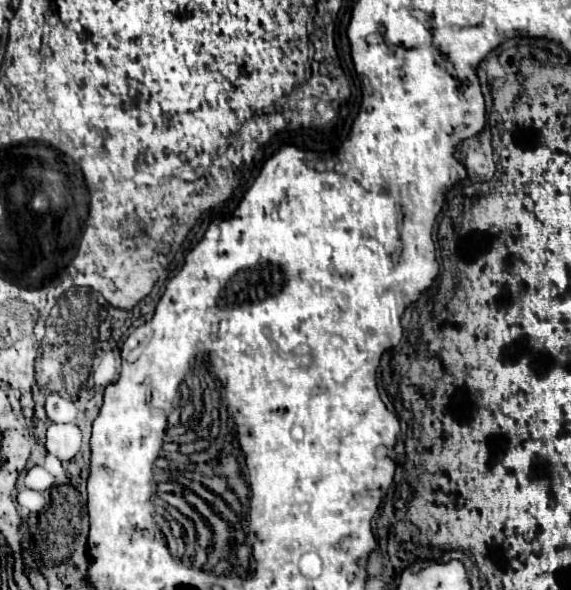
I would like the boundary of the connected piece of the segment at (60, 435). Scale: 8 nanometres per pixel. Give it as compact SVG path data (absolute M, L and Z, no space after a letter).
M52 423L46 433L46 449L60 461L70 461L80 451L82 433L74 423Z

